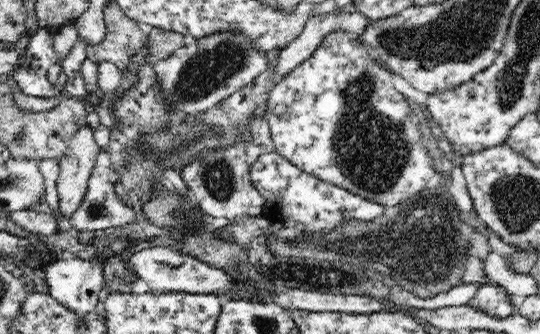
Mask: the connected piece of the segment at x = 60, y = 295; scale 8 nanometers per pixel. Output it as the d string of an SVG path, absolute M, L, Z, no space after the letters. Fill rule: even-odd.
M76 256L52 261L42 267L46 272L48 294L84 315L98 303L98 293L103 285L102 262L98 258L84 260Z

